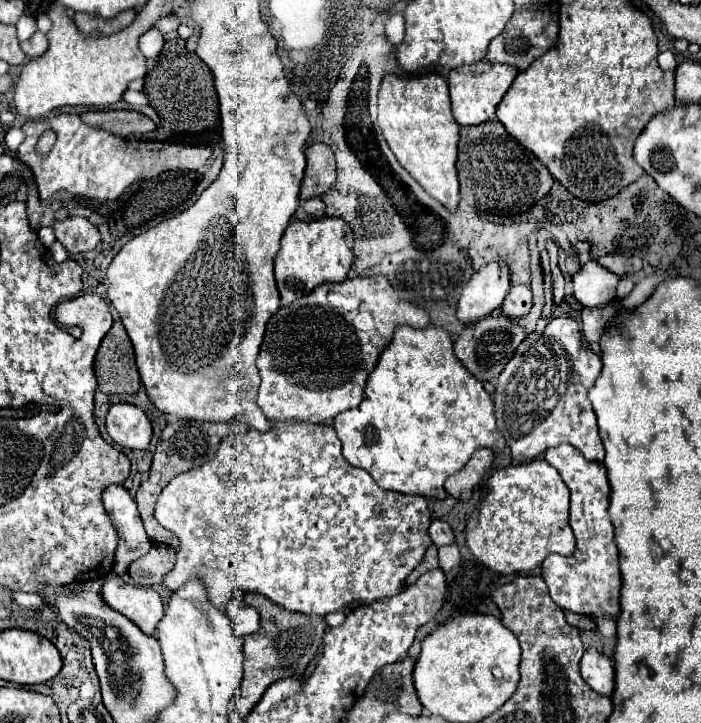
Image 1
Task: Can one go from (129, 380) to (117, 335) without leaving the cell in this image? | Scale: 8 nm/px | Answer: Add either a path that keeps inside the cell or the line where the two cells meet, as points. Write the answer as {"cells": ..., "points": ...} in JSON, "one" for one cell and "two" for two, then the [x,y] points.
{"cells":"one","points":[[127,358]]}

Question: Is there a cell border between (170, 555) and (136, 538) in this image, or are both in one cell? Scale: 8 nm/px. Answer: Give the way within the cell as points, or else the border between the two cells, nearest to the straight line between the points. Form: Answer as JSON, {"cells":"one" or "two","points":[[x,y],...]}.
{"cells":"two","points":[[126,578],[128,566],[148,554],[153,545]]}

